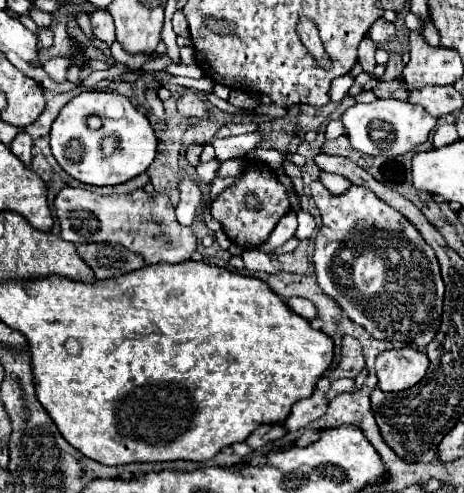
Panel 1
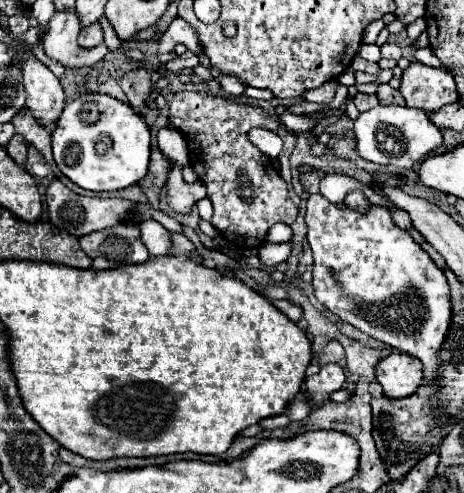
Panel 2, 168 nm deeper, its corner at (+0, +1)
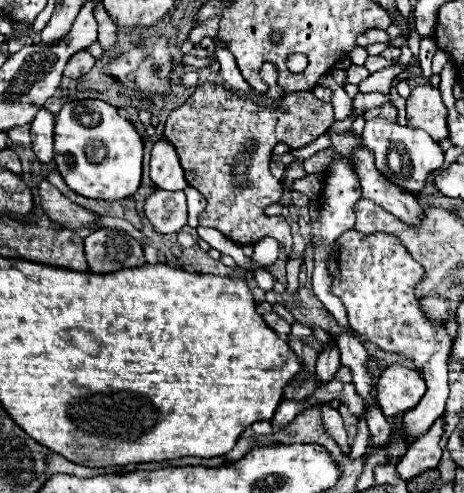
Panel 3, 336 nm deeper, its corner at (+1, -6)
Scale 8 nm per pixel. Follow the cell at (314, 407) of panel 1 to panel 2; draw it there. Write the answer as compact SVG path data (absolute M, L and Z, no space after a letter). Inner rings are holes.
M325 364L321 366L319 374L309 376L305 380L305 390L307 396L311 396L313 402L313 410L319 408L319 404L323 404L323 400L329 400L329 396L339 390L345 382L345 372L339 364Z

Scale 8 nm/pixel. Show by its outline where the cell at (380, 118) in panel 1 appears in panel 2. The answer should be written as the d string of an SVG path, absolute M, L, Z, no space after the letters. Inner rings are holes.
M375 106L367 112L361 112L355 120L355 138L357 138L357 152L361 158L397 166L397 168L413 168L415 164L423 162L431 152L435 152L443 144L443 136L439 128L427 118L427 114L419 108L407 106Z

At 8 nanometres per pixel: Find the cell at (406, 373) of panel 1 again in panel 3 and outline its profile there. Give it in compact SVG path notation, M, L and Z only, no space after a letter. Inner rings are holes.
M402 365L386 367L376 381L376 399L386 417L396 417L418 405L426 383L416 369Z

